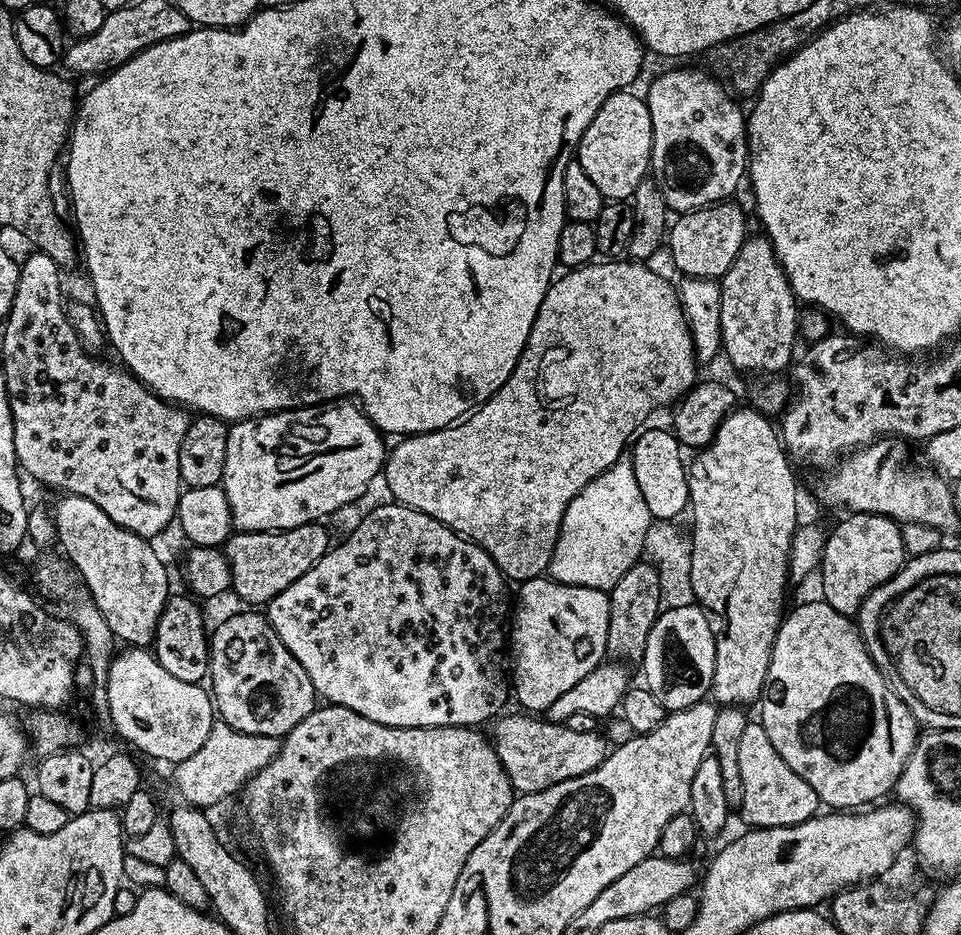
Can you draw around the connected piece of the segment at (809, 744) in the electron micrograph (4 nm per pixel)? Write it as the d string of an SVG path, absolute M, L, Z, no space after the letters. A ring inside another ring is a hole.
M816 598L809 604L798 605L793 612L791 609L781 620L780 629L774 638L774 650L770 654L770 666L766 670L766 682L764 689L760 692L758 707L760 707L758 723L766 730L766 738L770 738L774 750L778 750L778 754L782 754L782 762L786 762L786 766L790 766L790 770L794 770L794 774L798 774L798 778L802 778L802 782L806 782L812 787L814 794L818 794L821 805L832 810L860 810L865 806L872 806L883 801L887 797L884 795L887 792L889 795L895 789L898 778L918 739L916 717L910 714L910 710L904 705L902 698L898 698L895 690L889 688L888 680L878 670L878 666L874 666L864 645L864 639L860 637L859 627L849 617L838 614L838 610L834 610L834 606L827 604L823 598Z

